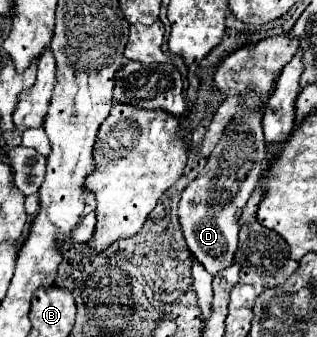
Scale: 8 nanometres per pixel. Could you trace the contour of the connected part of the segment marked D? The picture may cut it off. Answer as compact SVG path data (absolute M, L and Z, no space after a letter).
M289 34L273 36L231 52L215 72L217 90L221 90L223 96L237 94L243 98L243 102L239 102L239 114L235 114L235 118L231 118L231 122L227 124L227 130L209 156L205 168L183 190L179 202L179 224L187 248L213 276L233 264L233 256L237 250L239 216L251 192L259 186L263 160L267 158L267 146L261 128L265 106L263 100L271 94L271 90L275 88L275 78L281 74L283 66L295 56L297 50L299 44L297 40L293 42Z

